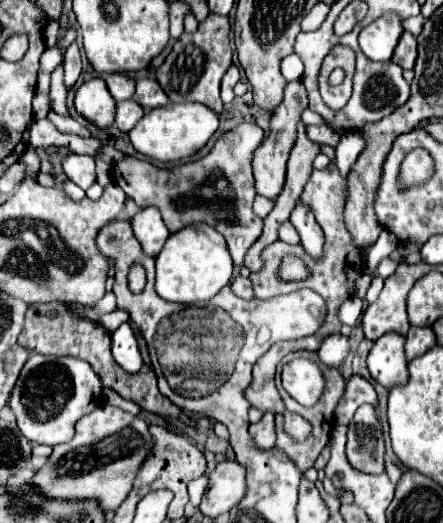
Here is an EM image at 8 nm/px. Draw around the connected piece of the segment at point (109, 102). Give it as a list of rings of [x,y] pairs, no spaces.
[[[96,77],[86,81],[78,91],[74,99],[76,111],[88,119],[90,123],[98,127],[108,127],[114,123],[114,113],[116,113],[116,101],[106,89],[106,83]]]

